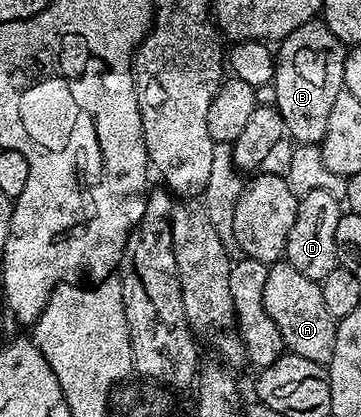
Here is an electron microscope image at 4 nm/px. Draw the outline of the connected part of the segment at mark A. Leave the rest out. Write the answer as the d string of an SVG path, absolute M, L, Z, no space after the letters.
M285 258L278 259L268 267L268 278L264 282L264 310L272 317L272 322L280 329L286 352L291 356L308 358L308 362L329 365L332 350L336 350L336 330L338 325L328 314L324 303L322 285L319 281L300 274Z

